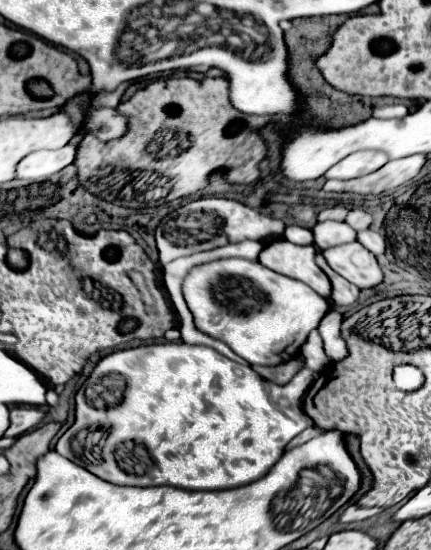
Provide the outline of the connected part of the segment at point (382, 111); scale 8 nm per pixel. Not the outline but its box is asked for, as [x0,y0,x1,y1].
[372,104,408,119]

